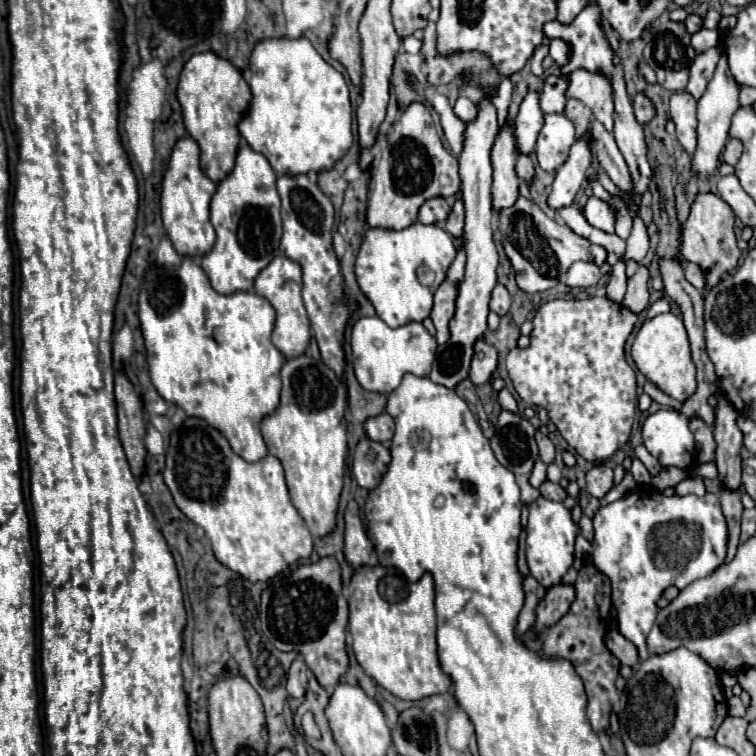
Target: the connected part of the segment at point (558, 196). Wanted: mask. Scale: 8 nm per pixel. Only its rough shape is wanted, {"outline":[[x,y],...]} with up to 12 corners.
{"outline":[[577,139],[557,169],[551,209],[573,203],[591,165],[589,139]]}

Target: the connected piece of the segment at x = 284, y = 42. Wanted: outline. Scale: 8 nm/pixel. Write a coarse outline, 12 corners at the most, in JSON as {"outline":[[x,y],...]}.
{"outline":[[307,37],[257,41],[239,123],[277,175],[353,143],[343,75]]}

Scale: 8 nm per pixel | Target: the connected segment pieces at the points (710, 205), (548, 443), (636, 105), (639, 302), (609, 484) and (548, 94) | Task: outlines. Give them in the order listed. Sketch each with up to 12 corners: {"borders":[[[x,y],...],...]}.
{"borders":[[[699,193],[683,227],[681,257],[711,291],[737,267],[731,207]],[[541,431],[535,433],[541,461],[555,459],[555,445]],[[643,93],[633,97],[633,111],[639,123],[655,115],[651,101]],[[639,267],[627,281],[623,305],[641,313],[649,305],[649,269]],[[595,465],[587,473],[589,495],[603,499],[615,487],[613,471]],[[549,75],[541,91],[543,113],[563,113],[567,77]]]}

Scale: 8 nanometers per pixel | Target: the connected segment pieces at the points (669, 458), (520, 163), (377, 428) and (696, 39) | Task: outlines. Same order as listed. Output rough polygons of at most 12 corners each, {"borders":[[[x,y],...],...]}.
{"borders":[[[659,409],[643,423],[643,445],[663,467],[693,469],[689,419]],[[529,155],[517,157],[517,175],[531,183],[533,163]],[[391,415],[369,417],[363,429],[371,441],[387,443],[395,433]],[[701,29],[691,35],[697,55],[717,47],[721,33]]]}

